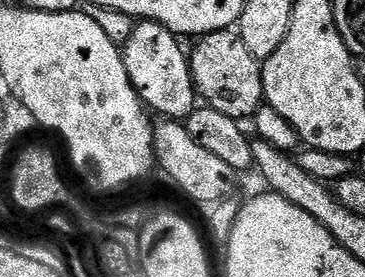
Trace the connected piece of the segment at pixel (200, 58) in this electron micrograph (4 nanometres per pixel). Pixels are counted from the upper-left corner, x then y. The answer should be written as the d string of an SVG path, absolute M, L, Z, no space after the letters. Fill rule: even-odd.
M221 29L215 33L206 33L193 42L194 50L189 50L190 70L194 80L194 92L204 102L205 108L220 111L220 115L228 115L239 123L253 118L254 114L262 108L264 98L262 95L262 62L252 56L248 47L244 47L244 39L238 37L237 32L230 29Z

